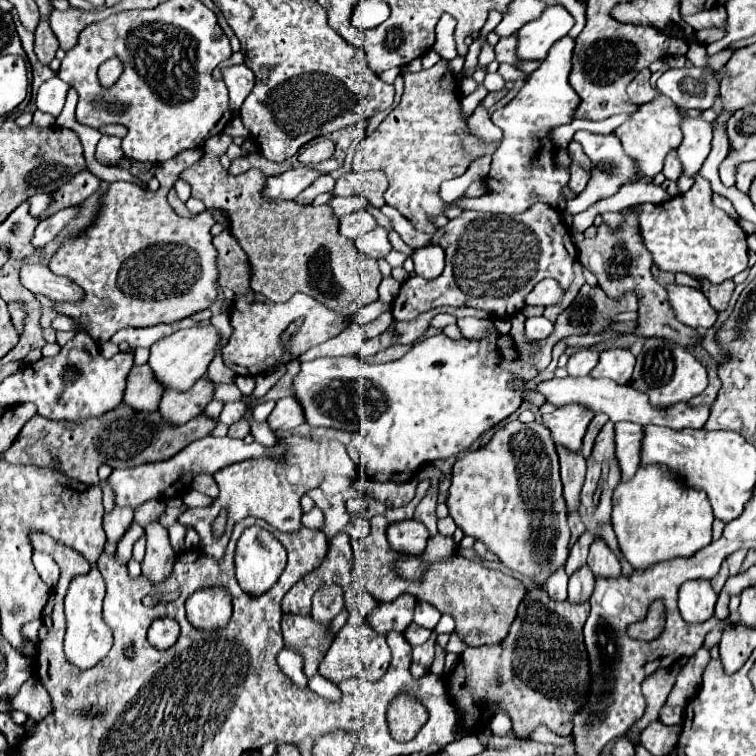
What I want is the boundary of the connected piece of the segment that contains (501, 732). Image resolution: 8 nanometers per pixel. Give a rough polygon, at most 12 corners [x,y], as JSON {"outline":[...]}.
{"outline":[[497,713],[489,729],[497,737],[511,733],[511,719]]}

